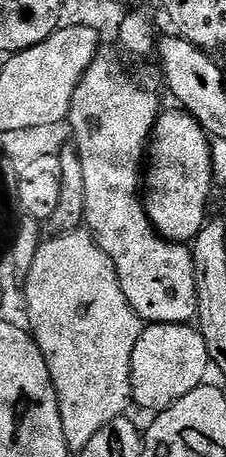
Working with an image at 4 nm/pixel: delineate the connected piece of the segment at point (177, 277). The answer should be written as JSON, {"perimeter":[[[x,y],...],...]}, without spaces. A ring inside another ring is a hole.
{"perimeter":[[[100,54],[95,57],[95,60],[89,66],[89,70],[85,70],[85,74],[81,78],[81,82],[73,94],[73,102],[71,103],[71,109],[67,115],[66,123],[69,125],[70,135],[73,137],[75,153],[78,154],[81,160],[81,175],[85,178],[85,214],[83,218],[86,231],[90,232],[91,237],[98,242],[101,246],[101,250],[105,250],[105,254],[109,254],[109,259],[112,260],[113,266],[117,270],[117,278],[121,282],[121,290],[125,290],[125,298],[129,302],[129,306],[147,324],[191,324],[197,316],[197,294],[195,293],[194,283],[189,282],[189,272],[186,267],[171,268],[170,262],[163,260],[163,247],[165,247],[165,241],[163,237],[155,231],[155,228],[151,224],[151,219],[147,216],[146,207],[141,203],[141,168],[139,172],[139,163],[141,163],[142,160],[144,163],[145,149],[148,147],[151,131],[155,129],[155,120],[158,118],[160,111],[161,105],[159,105],[159,96],[157,93],[150,92],[147,88],[142,88],[142,86],[123,69],[123,64],[117,57]]]}

